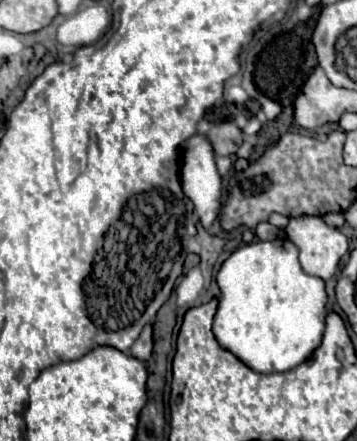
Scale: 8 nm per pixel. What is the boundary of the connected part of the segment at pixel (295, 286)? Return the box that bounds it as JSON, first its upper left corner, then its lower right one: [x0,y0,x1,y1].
[213,238,327,372]

